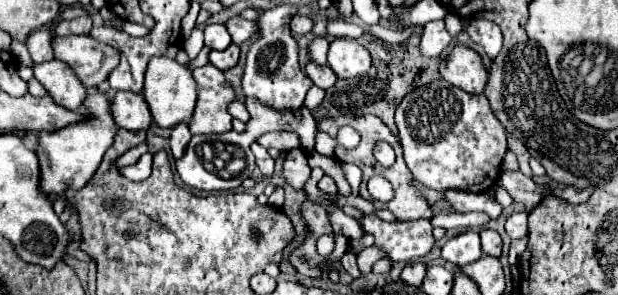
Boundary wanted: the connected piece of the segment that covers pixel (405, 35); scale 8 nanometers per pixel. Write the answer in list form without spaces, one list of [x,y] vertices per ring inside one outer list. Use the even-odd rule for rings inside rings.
[[[372,25],[370,29],[370,33],[375,37],[384,39],[389,43],[402,43],[406,39],[408,39],[414,32],[414,25],[411,25],[407,30],[403,32],[392,31],[386,27],[382,27],[380,25]]]

